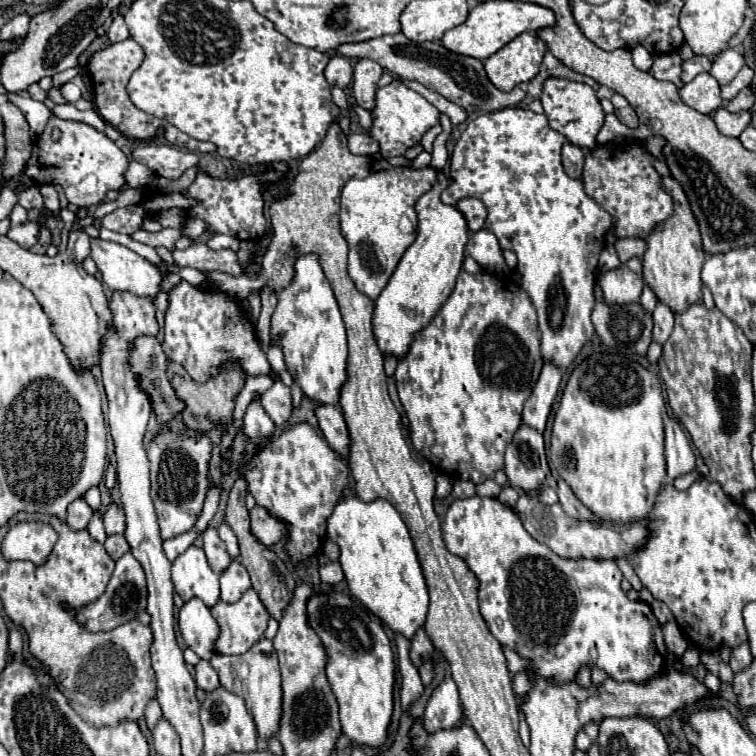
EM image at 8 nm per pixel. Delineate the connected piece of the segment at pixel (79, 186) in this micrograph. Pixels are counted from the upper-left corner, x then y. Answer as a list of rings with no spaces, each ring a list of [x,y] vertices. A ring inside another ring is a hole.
[[[51,116],[45,132],[33,144],[25,174],[39,184],[59,182],[71,204],[89,208],[93,204],[103,202],[109,190],[121,190],[125,186],[127,166],[129,166],[129,158],[103,132],[83,122],[69,122],[69,120]],[[55,128],[61,132],[59,142],[53,142],[51,138]]]

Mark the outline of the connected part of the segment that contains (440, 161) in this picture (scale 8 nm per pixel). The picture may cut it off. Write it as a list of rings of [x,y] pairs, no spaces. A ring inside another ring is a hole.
[[[441,114],[441,126],[443,126],[443,132],[435,138],[433,158],[431,158],[431,164],[429,164],[429,166],[435,168],[435,170],[443,170],[445,164],[447,164],[447,148],[445,148],[445,142],[447,142],[447,138],[449,138],[449,134],[451,134],[453,124],[447,122],[447,116]]]

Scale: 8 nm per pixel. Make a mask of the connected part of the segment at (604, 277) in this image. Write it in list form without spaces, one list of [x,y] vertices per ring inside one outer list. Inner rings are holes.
[[[631,258],[627,264],[621,264],[615,270],[609,270],[599,276],[599,286],[603,288],[605,300],[609,304],[631,304],[639,302],[643,282],[641,258]]]

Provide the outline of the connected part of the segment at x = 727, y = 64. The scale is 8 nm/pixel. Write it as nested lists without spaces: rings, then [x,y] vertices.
[[[731,48],[723,50],[715,60],[713,60],[713,68],[711,68],[711,74],[715,76],[715,80],[719,82],[719,86],[725,86],[729,84],[737,72],[741,70],[741,66],[745,64],[743,56]]]

